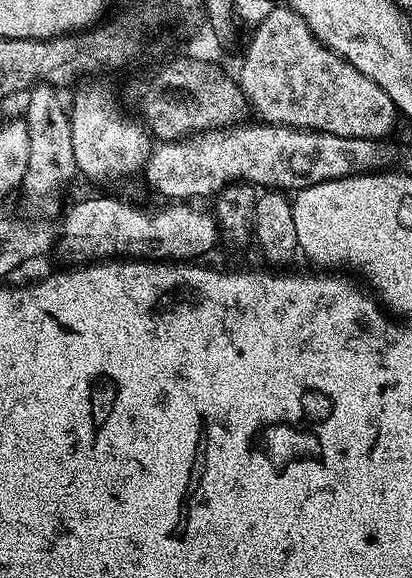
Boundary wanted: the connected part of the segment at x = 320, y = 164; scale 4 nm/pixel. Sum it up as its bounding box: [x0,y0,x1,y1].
[143,124,393,200]

